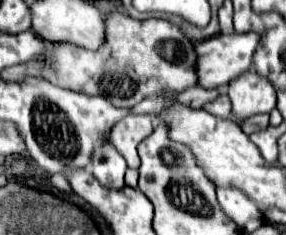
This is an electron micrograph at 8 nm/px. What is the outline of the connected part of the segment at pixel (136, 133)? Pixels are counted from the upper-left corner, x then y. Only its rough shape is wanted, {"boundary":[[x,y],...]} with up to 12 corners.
{"boundary":[[131,115],[111,131],[111,143],[131,169],[137,145],[153,131],[147,115]]}

